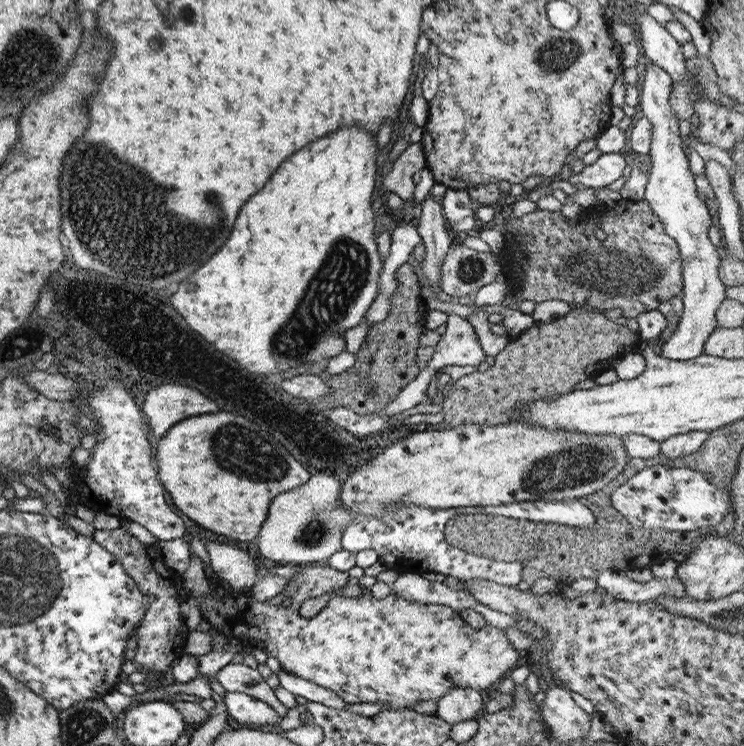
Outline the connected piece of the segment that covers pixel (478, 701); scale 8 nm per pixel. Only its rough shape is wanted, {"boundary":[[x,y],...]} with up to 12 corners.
{"boundary":[[452,688],[437,700],[437,718],[450,725],[476,719],[487,697]]}

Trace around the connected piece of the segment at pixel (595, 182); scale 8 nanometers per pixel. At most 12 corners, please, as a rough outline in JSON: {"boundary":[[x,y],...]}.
{"boundary":[[625,153],[601,154],[579,174],[566,179],[604,188],[623,176]]}

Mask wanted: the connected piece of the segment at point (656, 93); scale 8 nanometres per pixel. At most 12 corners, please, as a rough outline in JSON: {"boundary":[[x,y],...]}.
{"boundary":[[649,63],[643,200],[678,244],[683,314],[662,357],[690,360],[719,327],[727,287],[698,198],[674,80]]}

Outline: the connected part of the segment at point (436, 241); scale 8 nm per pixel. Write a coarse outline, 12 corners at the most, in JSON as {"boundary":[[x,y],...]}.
{"boundary":[[423,202],[417,230],[421,266],[442,291],[442,260],[453,240],[440,203]]}

